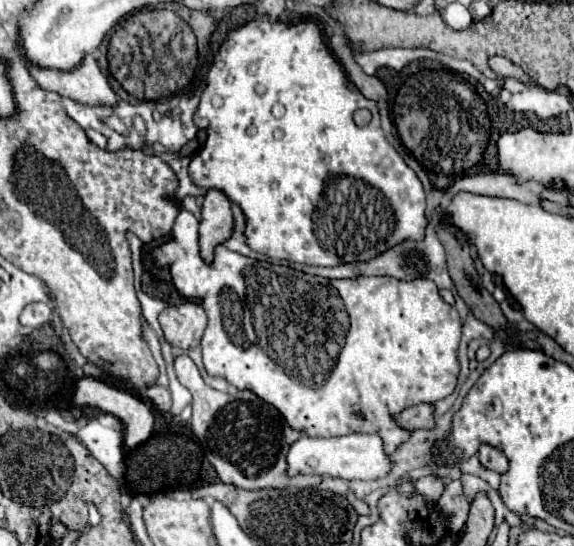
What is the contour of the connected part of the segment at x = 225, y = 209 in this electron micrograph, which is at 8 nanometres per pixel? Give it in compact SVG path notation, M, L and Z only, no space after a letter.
M210 189L204 197L200 221L200 255L206 263L212 261L214 247L226 241L230 231L232 231L230 201L222 191Z

